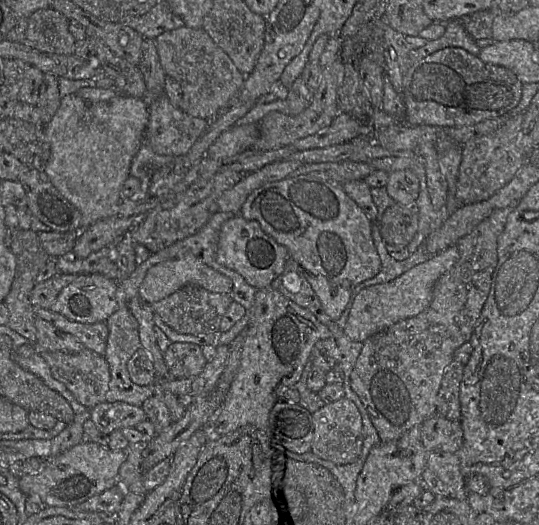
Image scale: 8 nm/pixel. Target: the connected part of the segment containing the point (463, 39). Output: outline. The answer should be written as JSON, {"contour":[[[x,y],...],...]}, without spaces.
{"contour":[[[459,19],[451,20],[445,25],[445,32],[440,38],[428,40],[424,46],[411,50],[409,53],[409,66],[446,47],[459,47],[478,56],[481,48],[466,32]]]}

